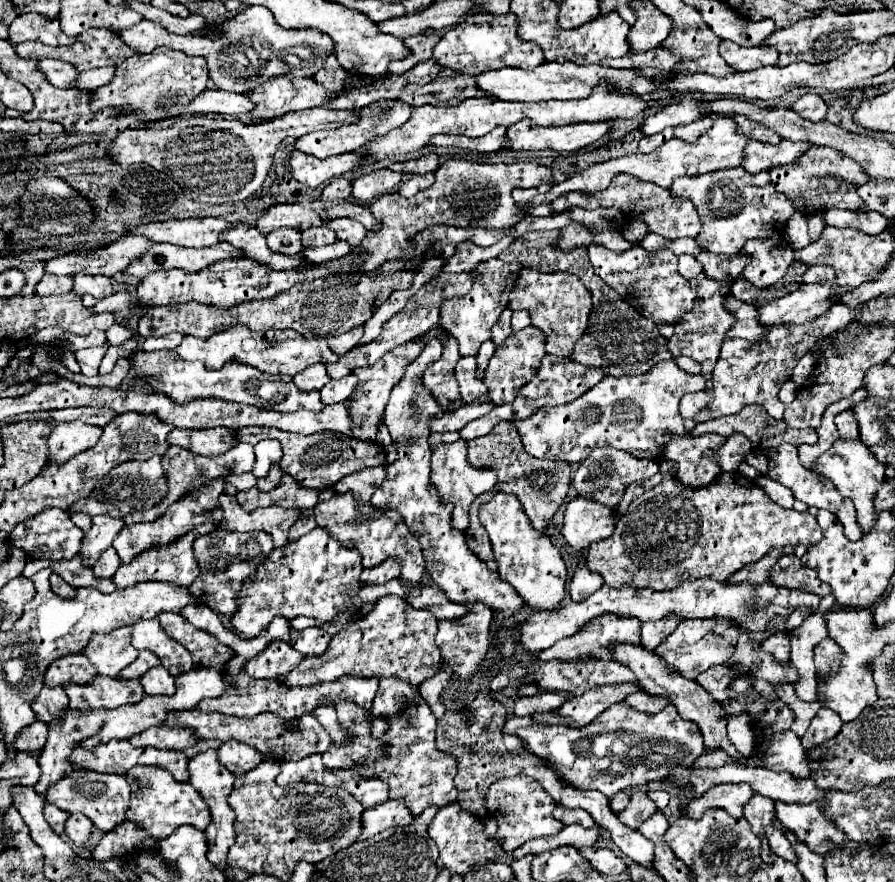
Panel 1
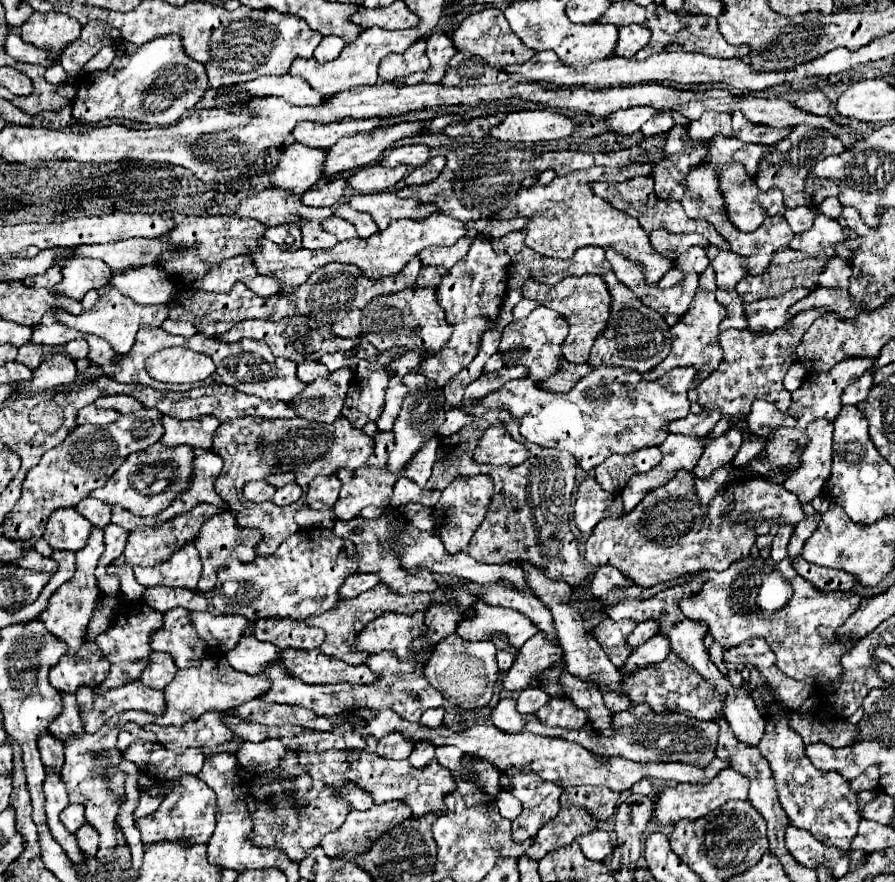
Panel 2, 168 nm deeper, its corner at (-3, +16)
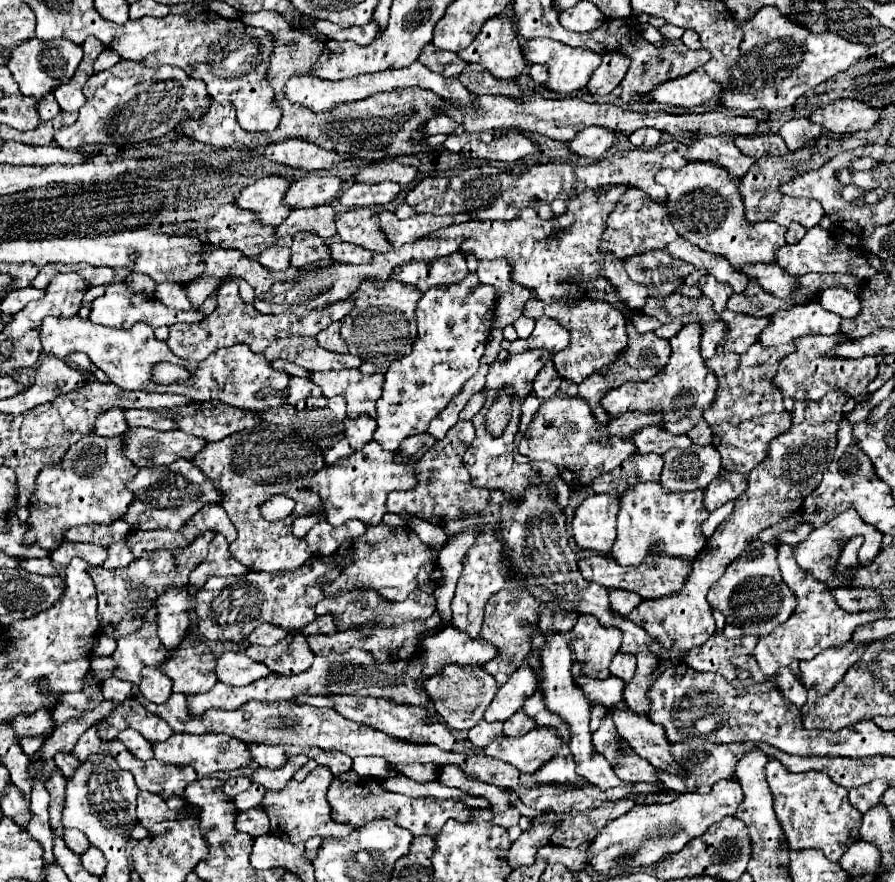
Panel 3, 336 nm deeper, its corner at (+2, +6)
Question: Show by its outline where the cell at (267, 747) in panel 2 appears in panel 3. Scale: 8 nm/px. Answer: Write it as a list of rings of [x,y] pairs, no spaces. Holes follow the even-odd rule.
[[[300,754],[300,756],[290,758],[282,768],[274,768],[274,770],[272,768],[256,768],[252,772],[252,782],[258,782],[268,790],[282,790],[286,786],[286,782],[294,776],[294,772],[300,766],[304,766],[306,762],[308,762],[308,758]]]

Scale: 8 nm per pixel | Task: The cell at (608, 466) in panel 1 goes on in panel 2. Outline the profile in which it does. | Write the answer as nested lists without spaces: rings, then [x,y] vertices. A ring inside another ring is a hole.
[[[643,448],[627,456],[609,456],[609,460],[595,468],[595,480],[607,492],[621,492],[631,476],[649,472],[661,462],[661,456],[659,448]]]

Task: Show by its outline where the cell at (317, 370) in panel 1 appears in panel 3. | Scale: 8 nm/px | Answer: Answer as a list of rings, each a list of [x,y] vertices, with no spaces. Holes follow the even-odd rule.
[[[298,376],[290,378],[290,384],[288,384],[288,404],[296,404],[302,398],[320,396],[320,394],[322,394],[320,386],[316,386],[312,380],[298,378]]]

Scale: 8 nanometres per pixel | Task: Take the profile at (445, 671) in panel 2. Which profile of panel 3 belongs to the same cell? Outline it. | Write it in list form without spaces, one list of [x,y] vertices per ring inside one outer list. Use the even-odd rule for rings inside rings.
[[[446,664],[438,674],[424,680],[424,688],[426,688],[428,696],[434,700],[438,716],[442,716],[442,720],[450,728],[470,730],[472,726],[476,726],[482,720],[484,710],[488,708],[488,704],[492,702],[496,690],[498,690],[498,684],[496,684],[496,678],[492,678],[492,674],[488,674],[484,670],[484,666],[480,666],[480,664],[474,664],[474,666]]]

